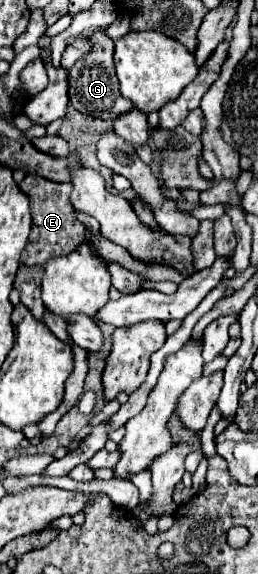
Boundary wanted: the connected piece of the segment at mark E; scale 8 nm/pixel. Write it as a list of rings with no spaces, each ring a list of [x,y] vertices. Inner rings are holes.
[[[28,174],[18,184],[18,188],[28,196],[30,210],[32,210],[32,232],[30,232],[30,238],[28,238],[28,246],[26,246],[24,254],[22,254],[24,264],[28,264],[28,266],[34,266],[34,264],[44,266],[48,262],[48,258],[66,256],[80,242],[84,242],[86,226],[76,220],[76,210],[70,204],[72,184],[68,184],[68,182],[58,184],[58,182],[50,182],[50,180]]]

